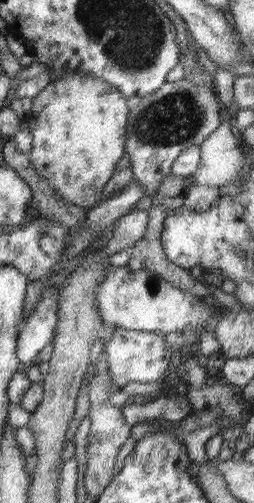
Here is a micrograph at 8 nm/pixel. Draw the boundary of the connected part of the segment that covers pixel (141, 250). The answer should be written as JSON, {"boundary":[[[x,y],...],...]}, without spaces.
{"boundary":[[[152,203],[147,211],[149,214],[148,230],[146,235],[134,244],[133,249],[128,250],[131,258],[126,268],[130,270],[150,270],[156,276],[174,284],[176,288],[188,290],[188,292],[200,298],[212,295],[213,286],[205,287],[204,284],[194,280],[188,271],[170,262],[170,259],[163,252],[161,235],[163,222],[167,216],[164,206]]]}

